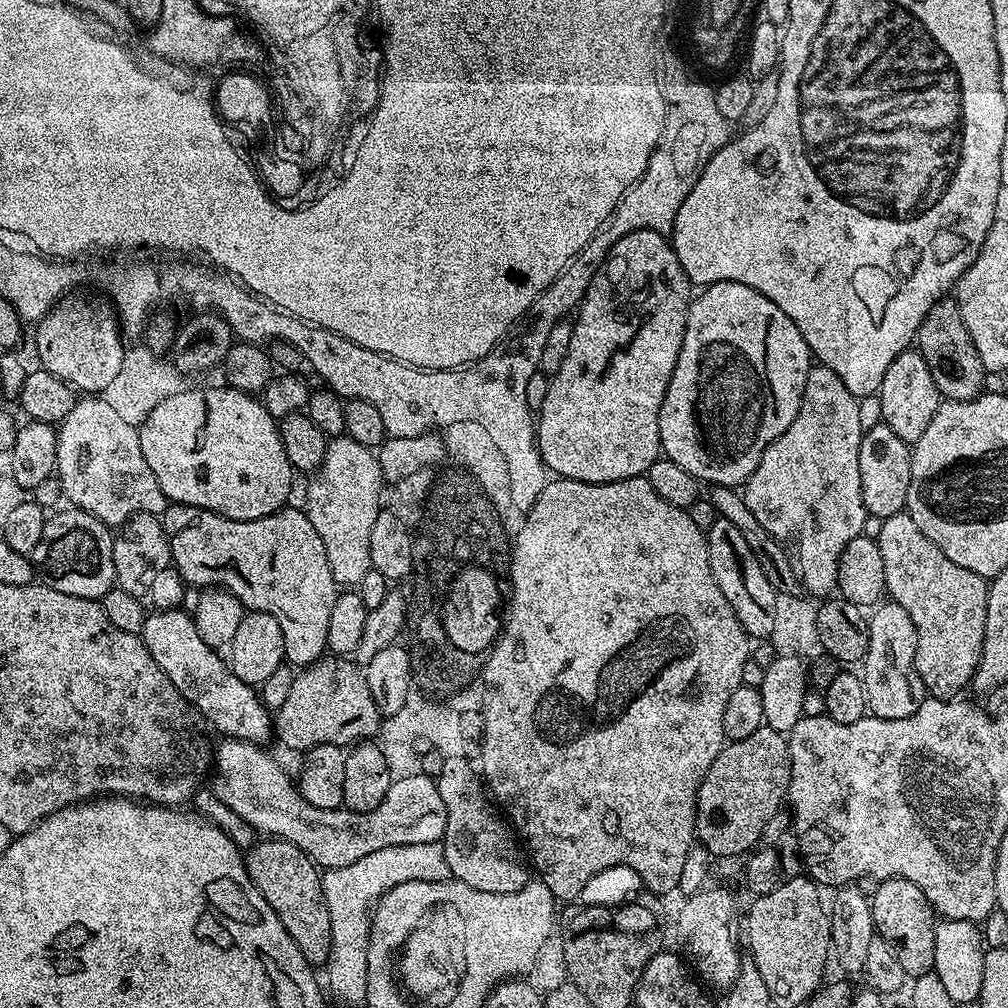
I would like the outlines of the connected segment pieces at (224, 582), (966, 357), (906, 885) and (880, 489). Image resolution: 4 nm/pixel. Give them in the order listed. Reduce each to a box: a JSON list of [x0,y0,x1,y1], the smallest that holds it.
[[162,503,338,666],[918,298,985,401],[870,876,938,978],[858,422,912,520]]

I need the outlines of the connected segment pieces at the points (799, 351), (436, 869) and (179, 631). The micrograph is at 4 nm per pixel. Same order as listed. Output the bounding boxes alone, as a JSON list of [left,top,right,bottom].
[[660,280,814,488],[321,841,453,1007],[142,610,274,746]]

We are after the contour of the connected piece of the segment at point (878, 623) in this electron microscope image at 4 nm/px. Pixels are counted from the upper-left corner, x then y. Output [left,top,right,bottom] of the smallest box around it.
[862,602,926,720]

